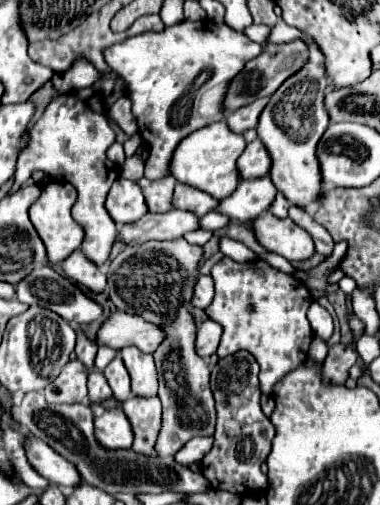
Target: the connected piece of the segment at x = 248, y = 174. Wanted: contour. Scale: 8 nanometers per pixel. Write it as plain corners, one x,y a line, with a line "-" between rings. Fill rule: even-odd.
259,138
247,144
245,152
237,160
237,168
241,172
241,178
259,178
259,176
269,174
271,158

